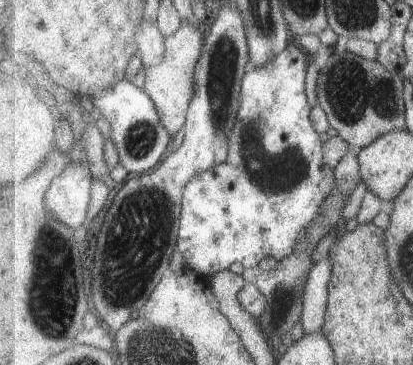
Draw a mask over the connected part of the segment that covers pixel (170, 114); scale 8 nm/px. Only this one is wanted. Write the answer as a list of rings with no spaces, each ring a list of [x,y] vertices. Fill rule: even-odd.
[[[183,19],[178,31],[167,37],[167,50],[162,63],[150,67],[144,66],[146,78],[143,88],[157,105],[162,123],[171,135],[180,132],[187,122],[189,107],[195,98],[195,73],[198,60],[203,54],[204,37],[204,26],[196,28],[191,22]]]

